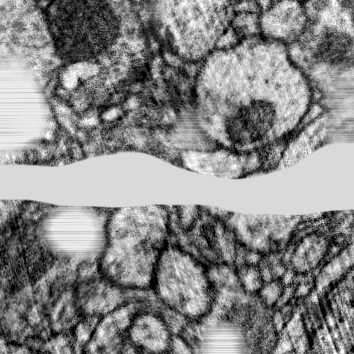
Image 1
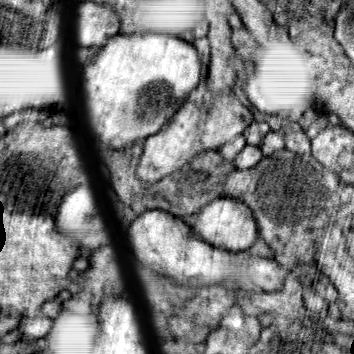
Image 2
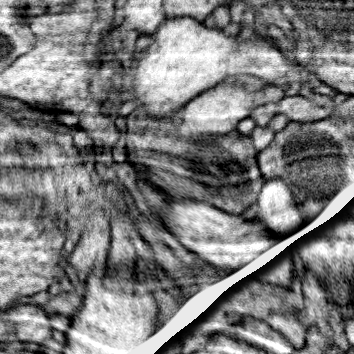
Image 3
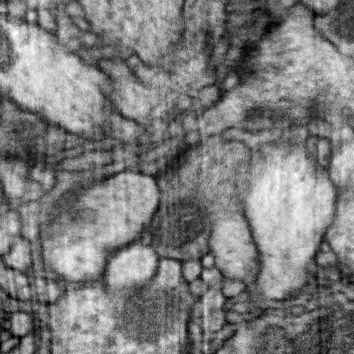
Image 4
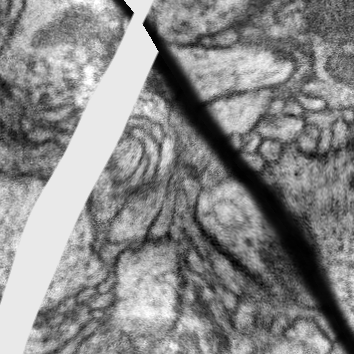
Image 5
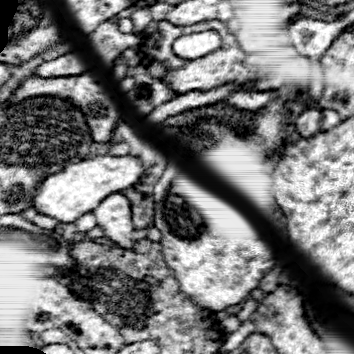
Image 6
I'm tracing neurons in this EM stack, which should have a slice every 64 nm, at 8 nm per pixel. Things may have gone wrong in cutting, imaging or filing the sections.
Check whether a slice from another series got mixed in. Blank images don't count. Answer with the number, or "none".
6

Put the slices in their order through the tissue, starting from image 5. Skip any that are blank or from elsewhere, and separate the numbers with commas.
5, 4, 3, 2, 1

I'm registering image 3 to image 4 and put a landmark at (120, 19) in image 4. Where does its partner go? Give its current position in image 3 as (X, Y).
(38, 265)

